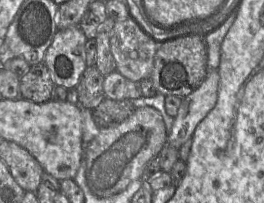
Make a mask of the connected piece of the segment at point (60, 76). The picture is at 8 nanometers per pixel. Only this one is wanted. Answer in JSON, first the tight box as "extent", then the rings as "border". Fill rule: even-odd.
{"extent":[43,26,87,88],"border":[[[70,26],[56,32],[43,61],[55,86],[76,88],[87,67],[86,41],[87,38],[79,26]]]}

